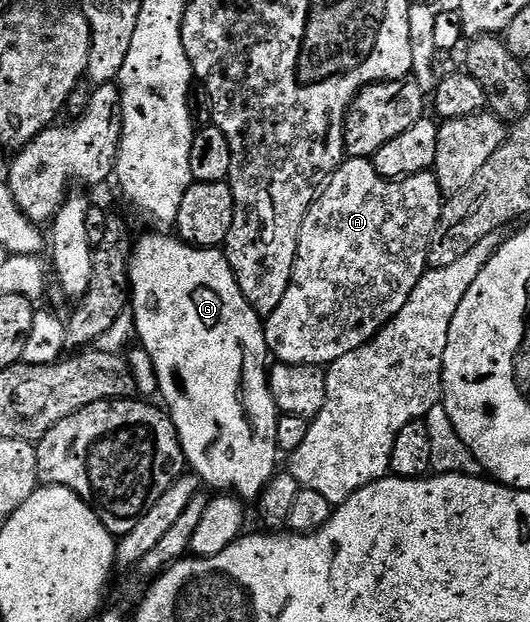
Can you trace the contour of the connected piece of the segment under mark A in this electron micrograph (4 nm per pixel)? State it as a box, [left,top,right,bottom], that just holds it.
[265,157,445,365]

